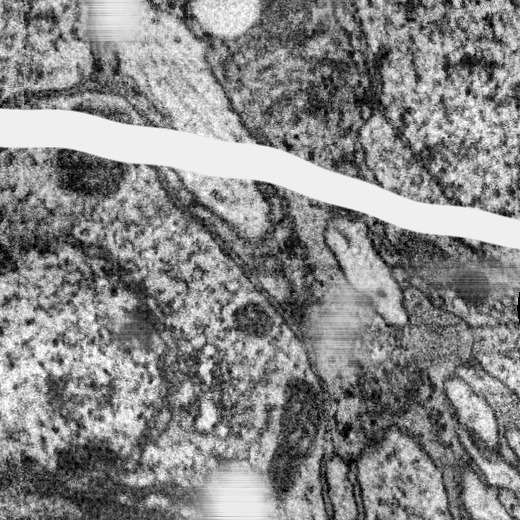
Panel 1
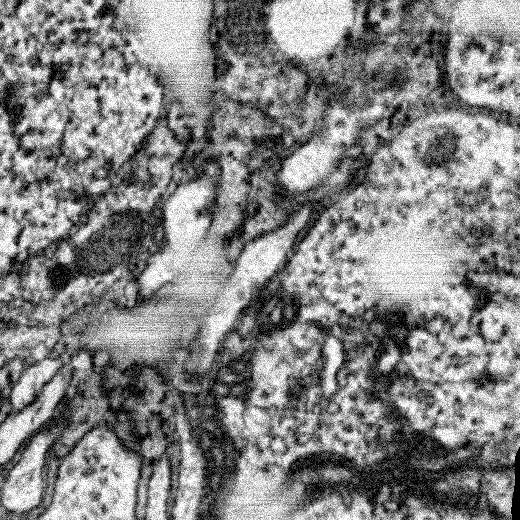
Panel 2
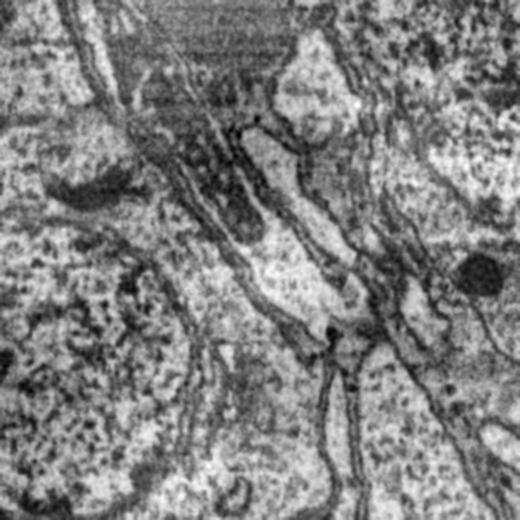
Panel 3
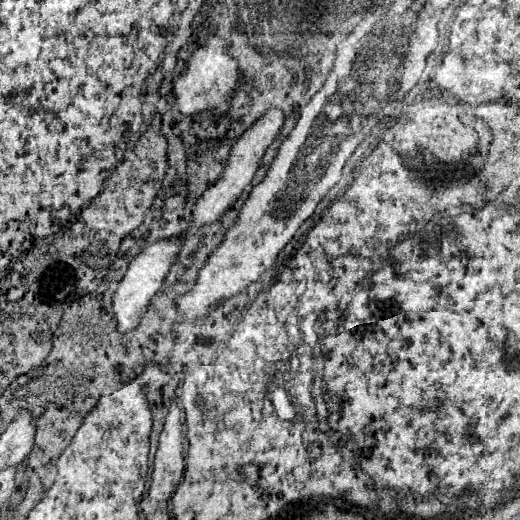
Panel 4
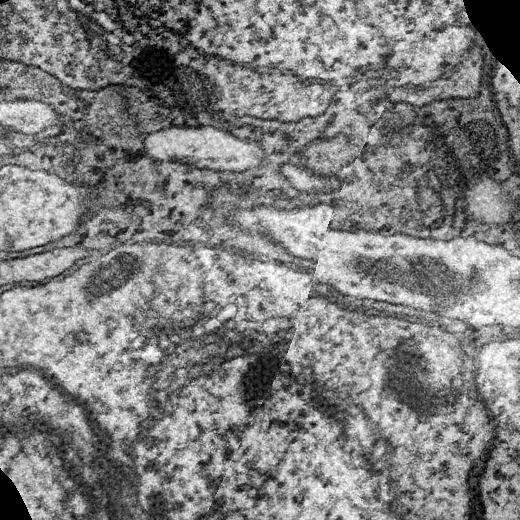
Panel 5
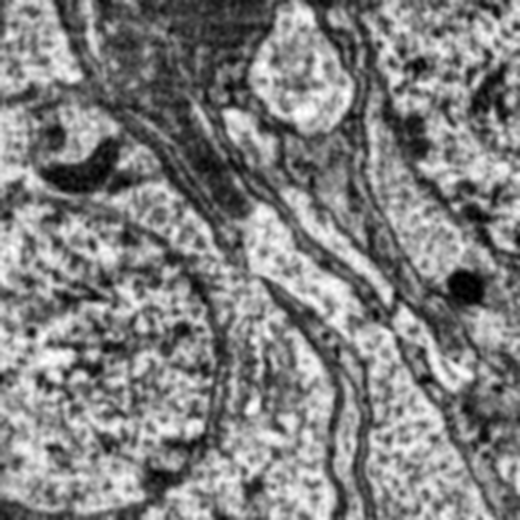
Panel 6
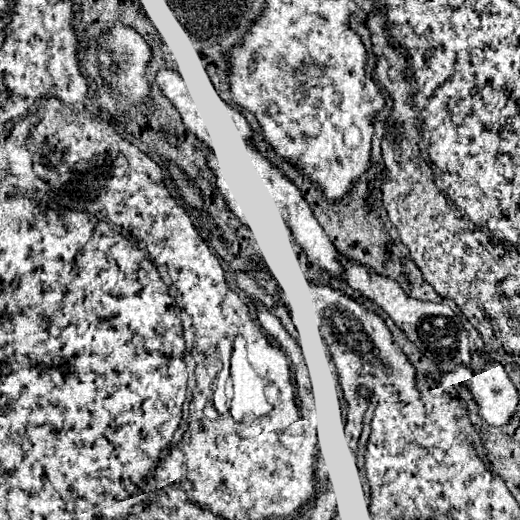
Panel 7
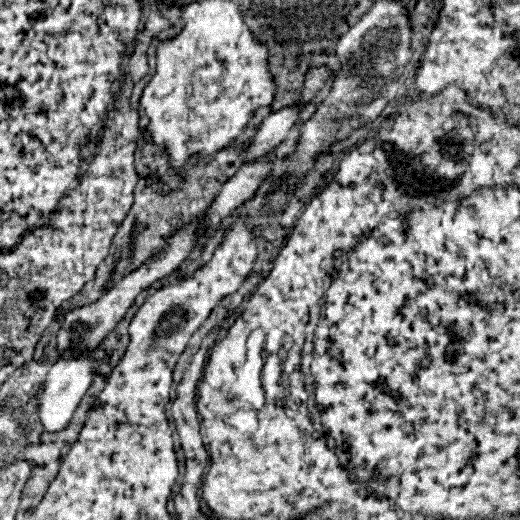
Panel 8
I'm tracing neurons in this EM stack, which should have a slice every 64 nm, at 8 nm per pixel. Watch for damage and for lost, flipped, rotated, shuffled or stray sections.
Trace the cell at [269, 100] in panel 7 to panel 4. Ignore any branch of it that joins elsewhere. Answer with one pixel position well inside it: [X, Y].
[206, 86]

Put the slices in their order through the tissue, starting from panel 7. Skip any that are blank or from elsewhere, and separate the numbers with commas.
7, 8, 6, 3, 4, 5, 1, 2

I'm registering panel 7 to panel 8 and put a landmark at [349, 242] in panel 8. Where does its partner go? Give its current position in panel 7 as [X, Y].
[145, 251]

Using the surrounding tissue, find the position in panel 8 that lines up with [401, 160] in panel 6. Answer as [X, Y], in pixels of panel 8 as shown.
[103, 166]

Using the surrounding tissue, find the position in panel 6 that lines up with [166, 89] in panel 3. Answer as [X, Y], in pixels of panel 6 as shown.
[154, 68]

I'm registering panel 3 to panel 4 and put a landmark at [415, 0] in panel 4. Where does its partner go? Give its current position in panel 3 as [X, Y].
[115, 18]

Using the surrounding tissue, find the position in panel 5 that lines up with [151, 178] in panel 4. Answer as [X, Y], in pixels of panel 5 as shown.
[284, 106]

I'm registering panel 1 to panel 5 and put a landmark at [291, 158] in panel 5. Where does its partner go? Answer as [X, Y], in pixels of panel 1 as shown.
[330, 211]

